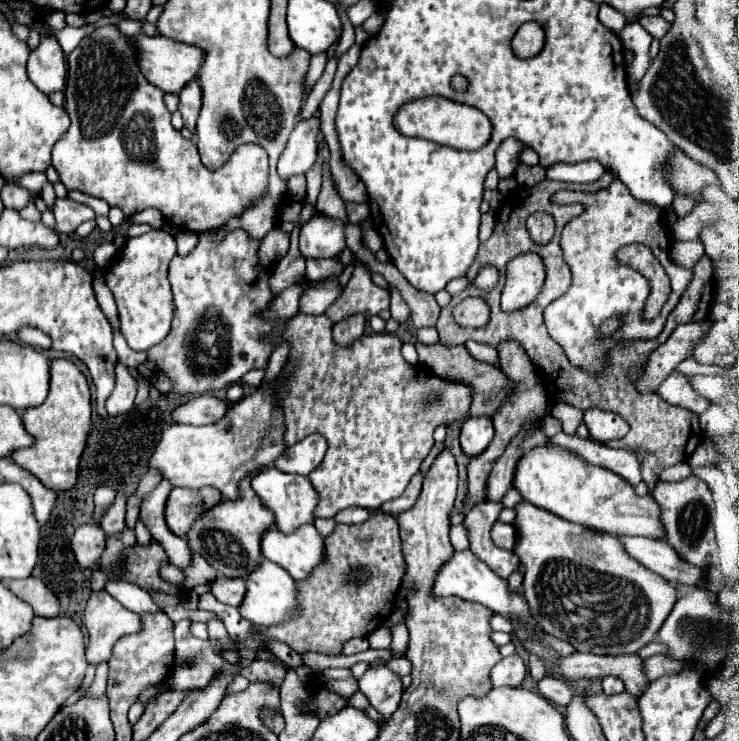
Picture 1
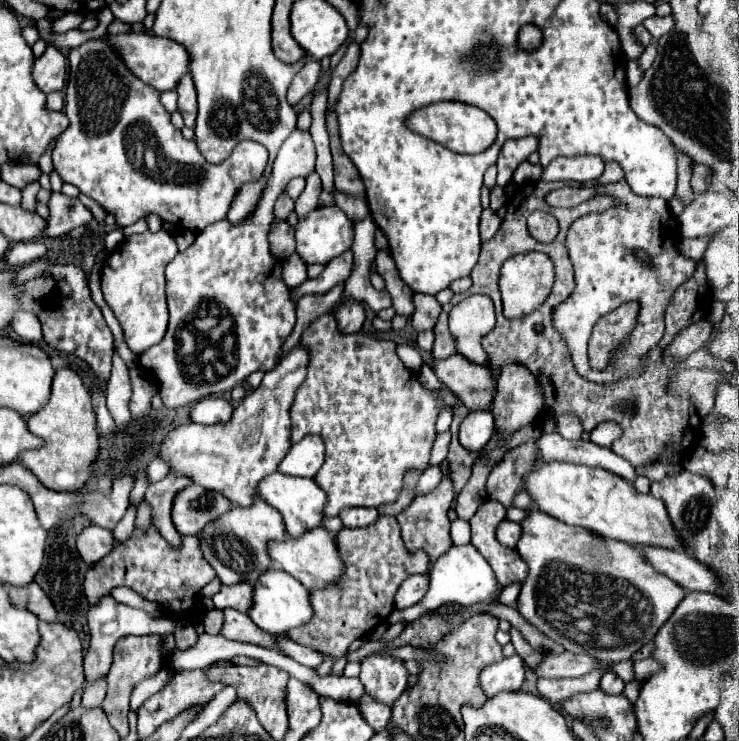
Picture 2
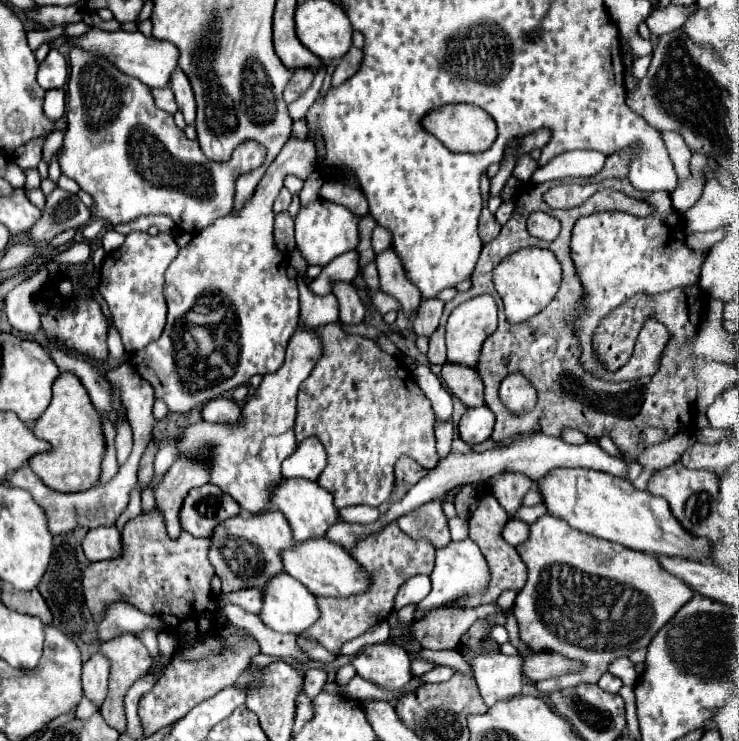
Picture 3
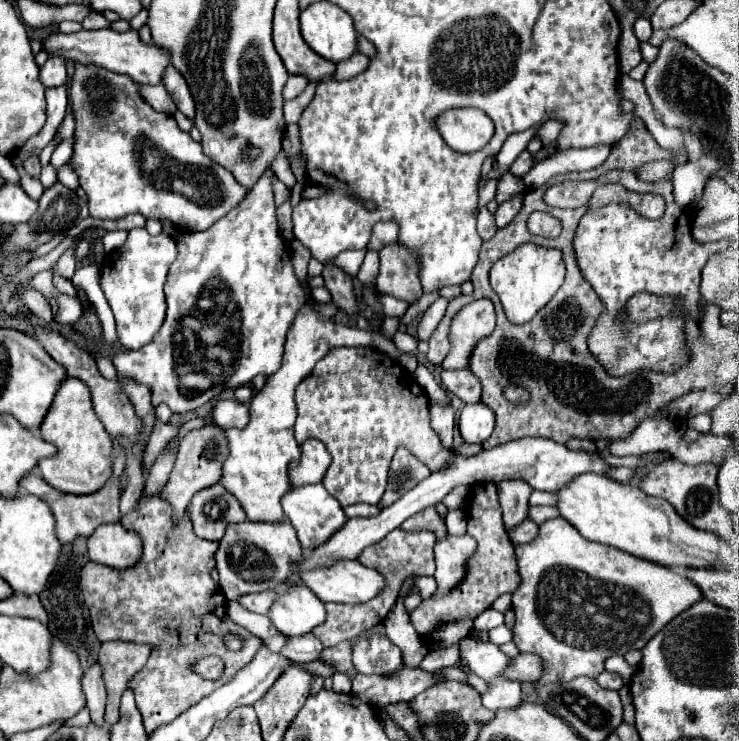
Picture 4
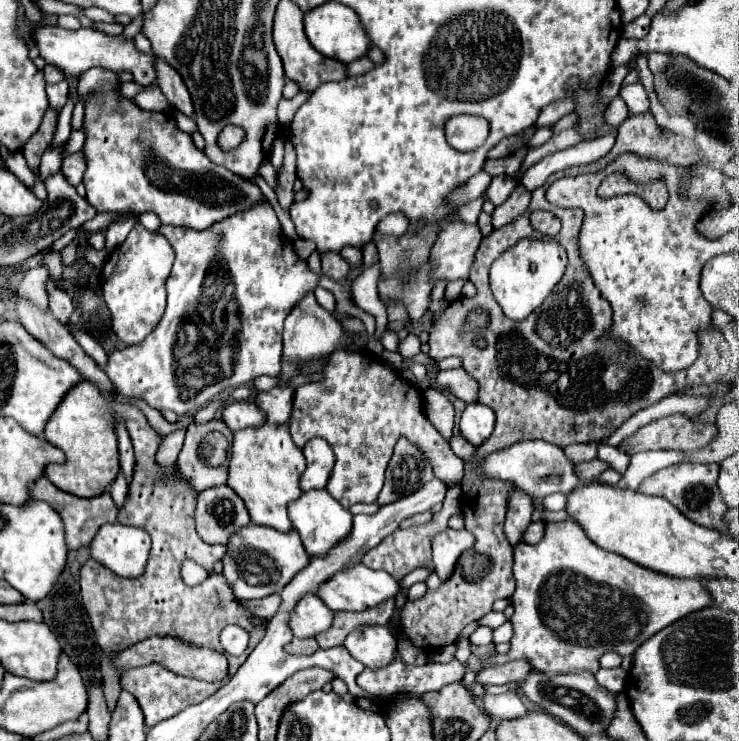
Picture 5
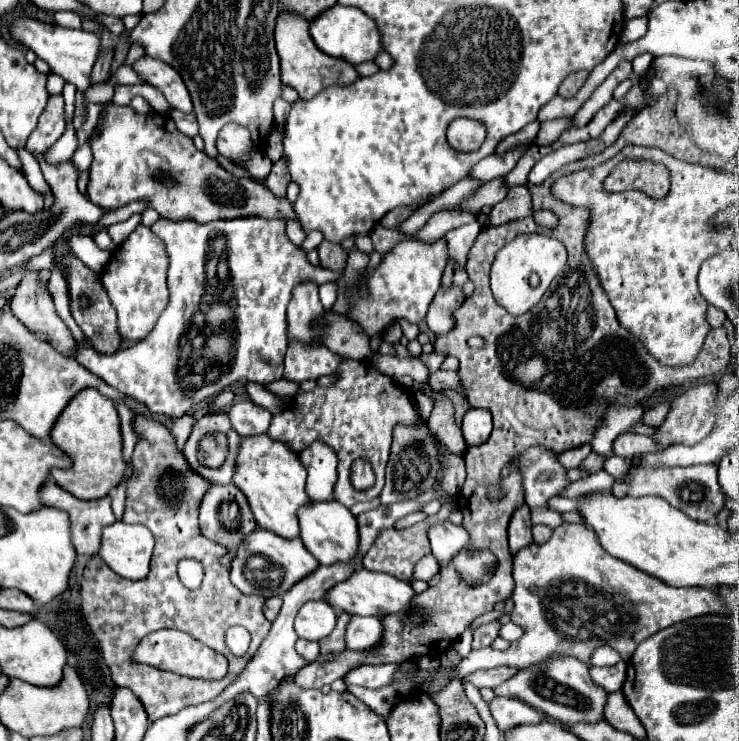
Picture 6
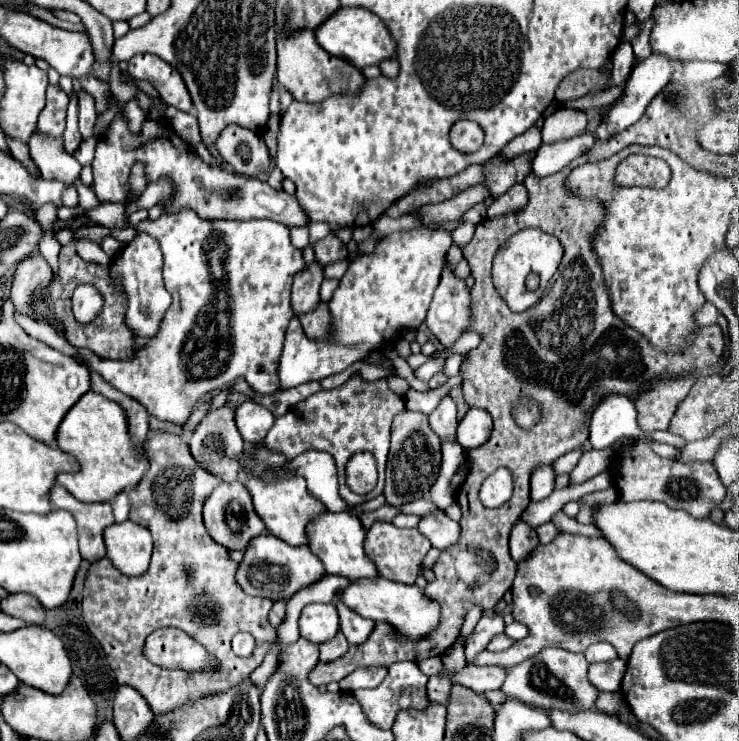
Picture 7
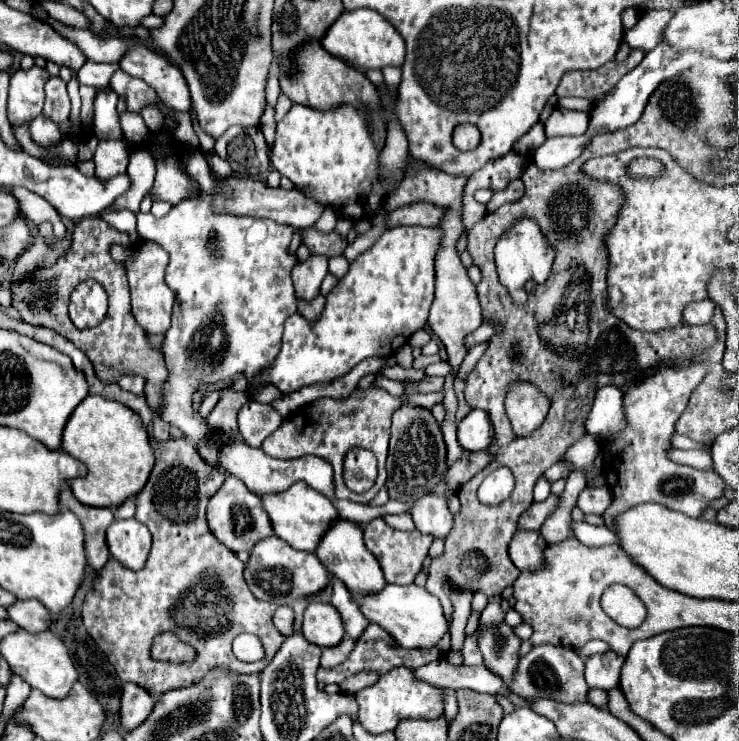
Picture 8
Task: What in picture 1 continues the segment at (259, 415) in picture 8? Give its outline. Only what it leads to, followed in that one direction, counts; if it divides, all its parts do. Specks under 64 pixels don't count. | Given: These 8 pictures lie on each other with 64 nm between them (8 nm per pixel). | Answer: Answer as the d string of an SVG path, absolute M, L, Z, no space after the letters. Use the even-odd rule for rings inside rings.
M204 394L178 406L172 412L172 418L174 422L184 422L184 424L216 424L218 420L224 418L226 410L228 402L212 394Z

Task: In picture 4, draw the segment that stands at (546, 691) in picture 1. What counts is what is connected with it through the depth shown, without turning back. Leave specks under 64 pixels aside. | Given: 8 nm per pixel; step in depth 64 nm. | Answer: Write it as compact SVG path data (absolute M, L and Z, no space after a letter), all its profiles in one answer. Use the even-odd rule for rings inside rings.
M554 518L540 524L540 534L534 542L518 544L516 562L520 586L512 594L512 608L516 612L512 642L520 652L532 652L542 658L542 684L556 680L568 682L576 676L598 678L608 656L642 650L646 642L672 618L704 598L700 588L684 574L668 568L656 568L656 564L644 564L644 560L636 560L636 556L590 542L564 518Z

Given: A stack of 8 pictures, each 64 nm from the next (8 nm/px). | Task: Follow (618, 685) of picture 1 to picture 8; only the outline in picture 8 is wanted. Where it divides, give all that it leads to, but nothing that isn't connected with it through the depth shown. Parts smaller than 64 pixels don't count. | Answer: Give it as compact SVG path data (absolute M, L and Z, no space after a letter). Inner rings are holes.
M612 650L586 658L586 668L584 668L586 684L590 688L602 688L602 690L616 688L620 682L622 664L624 656L618 656Z

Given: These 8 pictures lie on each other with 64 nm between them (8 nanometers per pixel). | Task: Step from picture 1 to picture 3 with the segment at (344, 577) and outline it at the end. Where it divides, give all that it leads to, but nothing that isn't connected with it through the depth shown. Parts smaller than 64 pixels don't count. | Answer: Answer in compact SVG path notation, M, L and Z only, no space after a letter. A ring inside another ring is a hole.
M392 524L392 528L386 528L384 532L380 532L380 536L372 536L372 540L364 540L364 544L358 544L356 552L350 552L350 554L364 568L368 568L368 572L372 572L372 580L376 580L376 584L372 584L372 592L366 592L364 596L350 596L348 600L318 598L322 616L308 632L304 632L304 636L318 640L326 650L330 650L332 654L338 654L344 642L360 636L370 626L384 622L390 616L394 608L394 596L408 578L416 574L430 574L434 570L434 552L436 550L430 540L426 538L412 540L398 528L398 524Z

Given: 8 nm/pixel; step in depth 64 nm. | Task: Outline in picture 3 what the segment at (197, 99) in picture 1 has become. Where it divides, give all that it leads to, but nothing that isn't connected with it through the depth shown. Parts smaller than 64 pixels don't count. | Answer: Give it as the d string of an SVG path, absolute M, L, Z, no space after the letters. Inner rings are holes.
M174 70L170 76L170 90L174 92L178 110L184 114L186 124L194 124L196 118L196 102L194 102L194 92L188 84L188 78L184 76L184 72Z

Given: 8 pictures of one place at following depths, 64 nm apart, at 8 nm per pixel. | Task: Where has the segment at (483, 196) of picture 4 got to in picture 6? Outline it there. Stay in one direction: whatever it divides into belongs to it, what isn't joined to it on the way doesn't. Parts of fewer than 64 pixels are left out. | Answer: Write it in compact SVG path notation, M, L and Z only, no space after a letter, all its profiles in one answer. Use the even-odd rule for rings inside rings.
M440 210L436 214L432 214L428 218L428 222L424 224L424 228L414 234L416 238L420 240L426 240L426 242L432 242L440 236L444 236L448 230L454 230L458 226L464 226L468 222L474 222L476 220L476 214L472 212L458 212L458 210ZM376 224L370 232L370 238L374 242L374 250L378 250L380 254L388 252L388 248L392 248L392 244L396 244L396 240L404 240L404 236L406 234L392 232L390 228L384 228L382 224Z

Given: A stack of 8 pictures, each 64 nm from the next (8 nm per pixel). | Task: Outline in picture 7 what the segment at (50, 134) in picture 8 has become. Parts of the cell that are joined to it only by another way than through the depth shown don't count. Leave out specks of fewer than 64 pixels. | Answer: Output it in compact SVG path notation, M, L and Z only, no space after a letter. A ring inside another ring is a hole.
M38 130L32 132L30 136L30 156L38 164L42 176L48 178L58 178L64 180L66 184L72 184L76 176L80 176L80 164L78 160L64 150L64 140L62 136L52 138L44 136Z

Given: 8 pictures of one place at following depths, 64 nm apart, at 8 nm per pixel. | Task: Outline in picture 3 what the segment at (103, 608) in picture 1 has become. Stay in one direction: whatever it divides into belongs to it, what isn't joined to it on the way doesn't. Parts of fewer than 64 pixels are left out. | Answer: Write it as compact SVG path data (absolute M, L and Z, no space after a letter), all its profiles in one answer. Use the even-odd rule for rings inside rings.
M112 604L112 608L108 608L108 616L104 616L104 620L98 624L100 644L120 634L136 634L144 628L162 630L160 620L154 616L148 616L136 608L128 608L128 604ZM100 652L92 654L92 658L84 664L84 670L82 670L82 690L88 696L88 700L96 704L98 710L106 698L108 670L110 670L108 658L104 658Z

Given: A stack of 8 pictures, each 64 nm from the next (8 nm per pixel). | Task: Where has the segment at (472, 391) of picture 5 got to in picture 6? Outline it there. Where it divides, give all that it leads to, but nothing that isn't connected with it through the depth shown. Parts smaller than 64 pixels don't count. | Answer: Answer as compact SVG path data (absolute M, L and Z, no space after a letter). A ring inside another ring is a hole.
M436 370L432 376L430 376L430 386L438 392L444 392L448 388L454 388L456 392L462 394L462 386L460 386L460 380L458 380L458 372L444 372L444 370Z

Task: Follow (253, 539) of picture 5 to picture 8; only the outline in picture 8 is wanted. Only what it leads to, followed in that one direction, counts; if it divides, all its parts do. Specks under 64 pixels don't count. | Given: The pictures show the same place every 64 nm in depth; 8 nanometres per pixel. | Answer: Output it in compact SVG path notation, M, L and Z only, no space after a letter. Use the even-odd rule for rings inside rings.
M270 536L268 540L262 540L262 544L256 544L256 548L250 554L250 562L246 564L244 578L256 598L274 602L278 606L286 606L304 596L320 594L330 582L328 570L316 554L294 550L278 536Z

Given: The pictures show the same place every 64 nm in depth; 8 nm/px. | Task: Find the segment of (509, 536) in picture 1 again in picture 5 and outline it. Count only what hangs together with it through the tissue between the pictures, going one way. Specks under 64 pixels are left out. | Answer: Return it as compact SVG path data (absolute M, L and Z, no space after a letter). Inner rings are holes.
M532 522L528 526L528 532L524 532L524 542L526 544L538 544L542 540L542 536L544 536L544 528L546 528L546 524Z

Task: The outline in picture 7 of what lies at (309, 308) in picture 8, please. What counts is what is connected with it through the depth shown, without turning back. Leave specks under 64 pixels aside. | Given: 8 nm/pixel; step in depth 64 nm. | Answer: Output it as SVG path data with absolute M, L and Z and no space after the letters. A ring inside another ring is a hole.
M321 301L315 310L301 314L299 319L305 334L311 340L328 338L331 316L327 303Z

